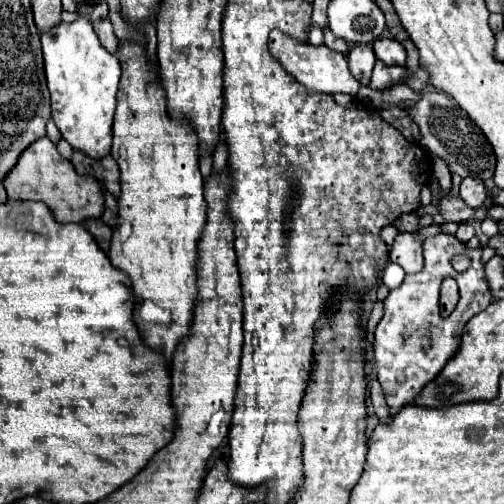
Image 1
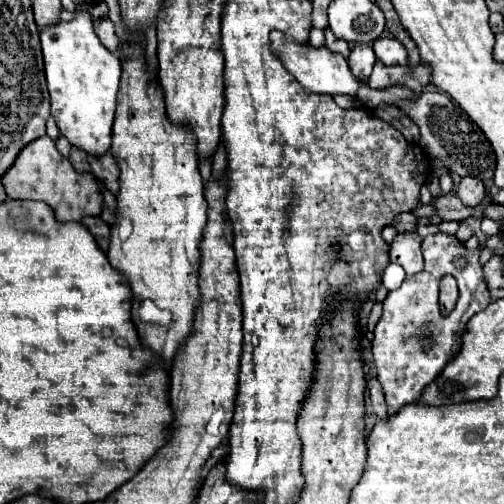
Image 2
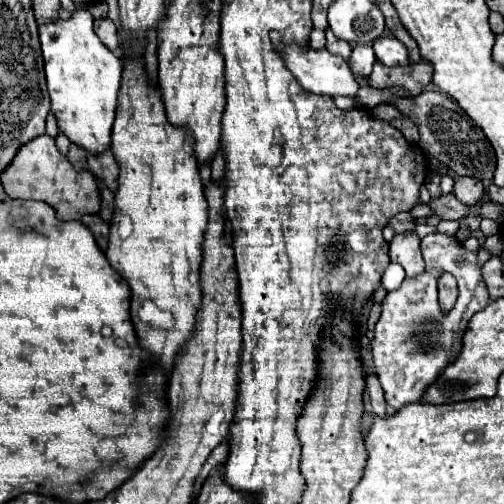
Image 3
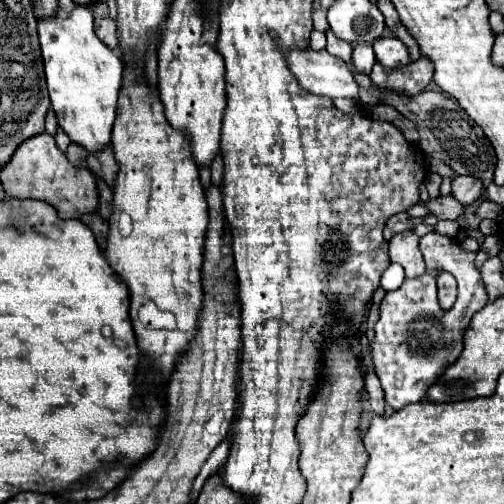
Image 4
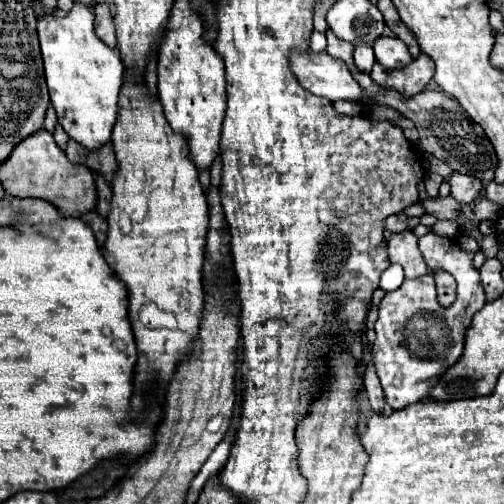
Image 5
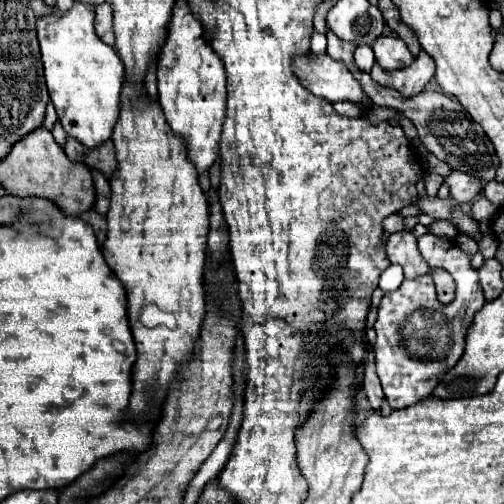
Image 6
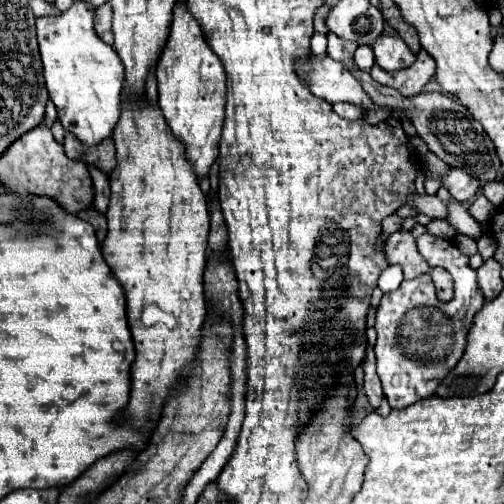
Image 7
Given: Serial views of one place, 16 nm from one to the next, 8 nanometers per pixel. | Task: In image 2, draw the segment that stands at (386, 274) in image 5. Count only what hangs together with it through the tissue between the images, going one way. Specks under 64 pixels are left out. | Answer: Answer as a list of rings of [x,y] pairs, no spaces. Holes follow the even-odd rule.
[[[390,262],[390,264],[386,266],[386,270],[382,272],[382,284],[384,284],[388,290],[394,290],[394,288],[398,288],[398,286],[402,284],[404,276],[406,276],[406,274],[404,274],[402,266]]]

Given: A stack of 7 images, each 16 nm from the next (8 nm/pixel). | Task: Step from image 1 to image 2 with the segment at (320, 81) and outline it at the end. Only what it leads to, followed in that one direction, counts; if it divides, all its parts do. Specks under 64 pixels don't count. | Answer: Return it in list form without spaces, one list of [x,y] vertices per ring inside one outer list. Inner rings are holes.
[[[272,30],[270,44],[272,44],[272,54],[280,56],[280,62],[284,64],[284,68],[288,68],[288,72],[310,92],[320,92],[330,96],[336,96],[336,94],[356,96],[356,78],[346,66],[346,58],[342,54],[330,52],[326,46],[314,48],[310,44],[296,44],[294,40],[288,40],[284,34],[280,34],[278,30]]]

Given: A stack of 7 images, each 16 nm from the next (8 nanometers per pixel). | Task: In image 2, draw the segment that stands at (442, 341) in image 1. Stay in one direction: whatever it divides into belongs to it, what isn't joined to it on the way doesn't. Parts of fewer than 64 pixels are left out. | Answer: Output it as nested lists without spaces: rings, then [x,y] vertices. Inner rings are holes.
[[[436,234],[424,238],[422,252],[424,270],[414,276],[406,276],[402,286],[386,296],[384,314],[374,330],[372,350],[376,376],[382,384],[388,406],[392,406],[394,410],[400,410],[402,406],[412,404],[416,402],[416,398],[420,398],[422,390],[444,370],[446,362],[450,362],[458,354],[458,338],[462,338],[468,320],[490,304],[490,292],[480,264],[480,248],[468,250],[460,240],[456,240],[456,236]],[[456,256],[466,256],[470,264],[464,270],[456,270],[452,262]],[[446,274],[456,278],[460,298],[452,314],[444,318],[440,316],[438,308],[438,286],[442,276]]]

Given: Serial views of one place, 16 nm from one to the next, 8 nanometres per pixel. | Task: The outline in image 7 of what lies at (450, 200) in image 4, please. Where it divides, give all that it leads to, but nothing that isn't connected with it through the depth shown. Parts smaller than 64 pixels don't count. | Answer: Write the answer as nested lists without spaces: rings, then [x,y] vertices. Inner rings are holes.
[[[416,194],[408,200],[408,204],[418,208],[422,214],[432,216],[432,218],[448,218],[448,202],[440,200],[438,196],[428,196],[428,194],[418,196]]]

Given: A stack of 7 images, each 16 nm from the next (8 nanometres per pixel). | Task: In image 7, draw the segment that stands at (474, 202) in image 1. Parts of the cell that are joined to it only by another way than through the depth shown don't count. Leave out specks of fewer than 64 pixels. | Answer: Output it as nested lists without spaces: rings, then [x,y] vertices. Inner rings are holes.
[[[452,168],[446,176],[442,176],[442,184],[450,190],[452,198],[456,198],[460,204],[472,202],[482,188],[480,180],[476,180],[474,176],[466,174],[462,170],[456,170],[456,168]]]

